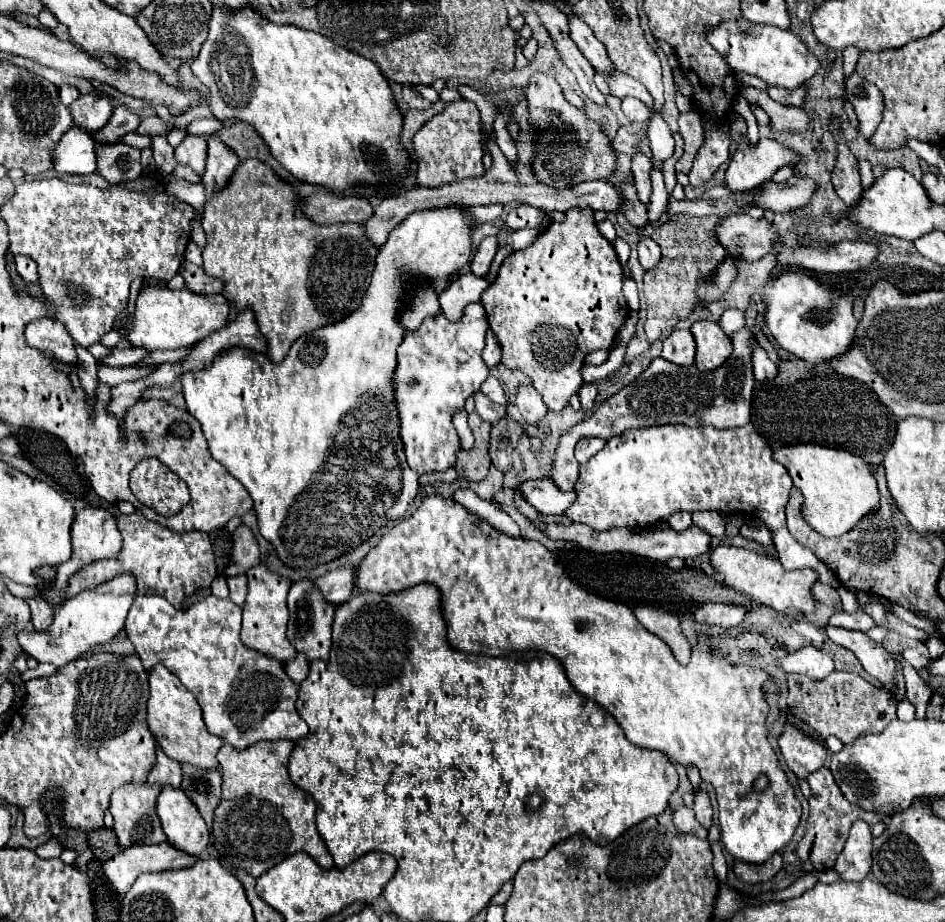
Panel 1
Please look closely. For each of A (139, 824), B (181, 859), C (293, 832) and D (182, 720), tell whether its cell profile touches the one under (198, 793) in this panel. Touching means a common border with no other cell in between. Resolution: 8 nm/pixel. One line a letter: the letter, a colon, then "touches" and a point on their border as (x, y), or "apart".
A: apart
B: apart
C: touches (220, 797)
D: touches (198, 765)

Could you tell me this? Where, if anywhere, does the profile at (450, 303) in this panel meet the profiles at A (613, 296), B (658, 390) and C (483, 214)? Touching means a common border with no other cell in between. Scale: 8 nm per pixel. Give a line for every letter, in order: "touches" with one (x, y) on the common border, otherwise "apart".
A: touches (483, 291)
B: apart
C: apart

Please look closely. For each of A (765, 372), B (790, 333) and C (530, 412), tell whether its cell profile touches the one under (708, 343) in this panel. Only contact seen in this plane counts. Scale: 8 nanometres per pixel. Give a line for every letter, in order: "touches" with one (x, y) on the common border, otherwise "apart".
A: apart
B: apart
C: apart

